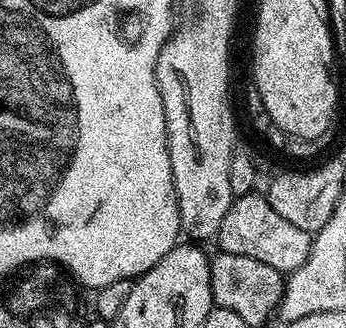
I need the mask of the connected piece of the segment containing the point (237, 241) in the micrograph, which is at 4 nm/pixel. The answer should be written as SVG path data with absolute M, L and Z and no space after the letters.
M250 193L239 195L227 209L227 217L223 217L221 227L215 236L216 246L227 253L239 253L239 257L255 257L255 261L263 261L263 265L271 265L271 269L282 273L292 273L307 261L313 244L310 232L295 229L291 221L279 217L275 209L271 209L268 198L264 194Z

